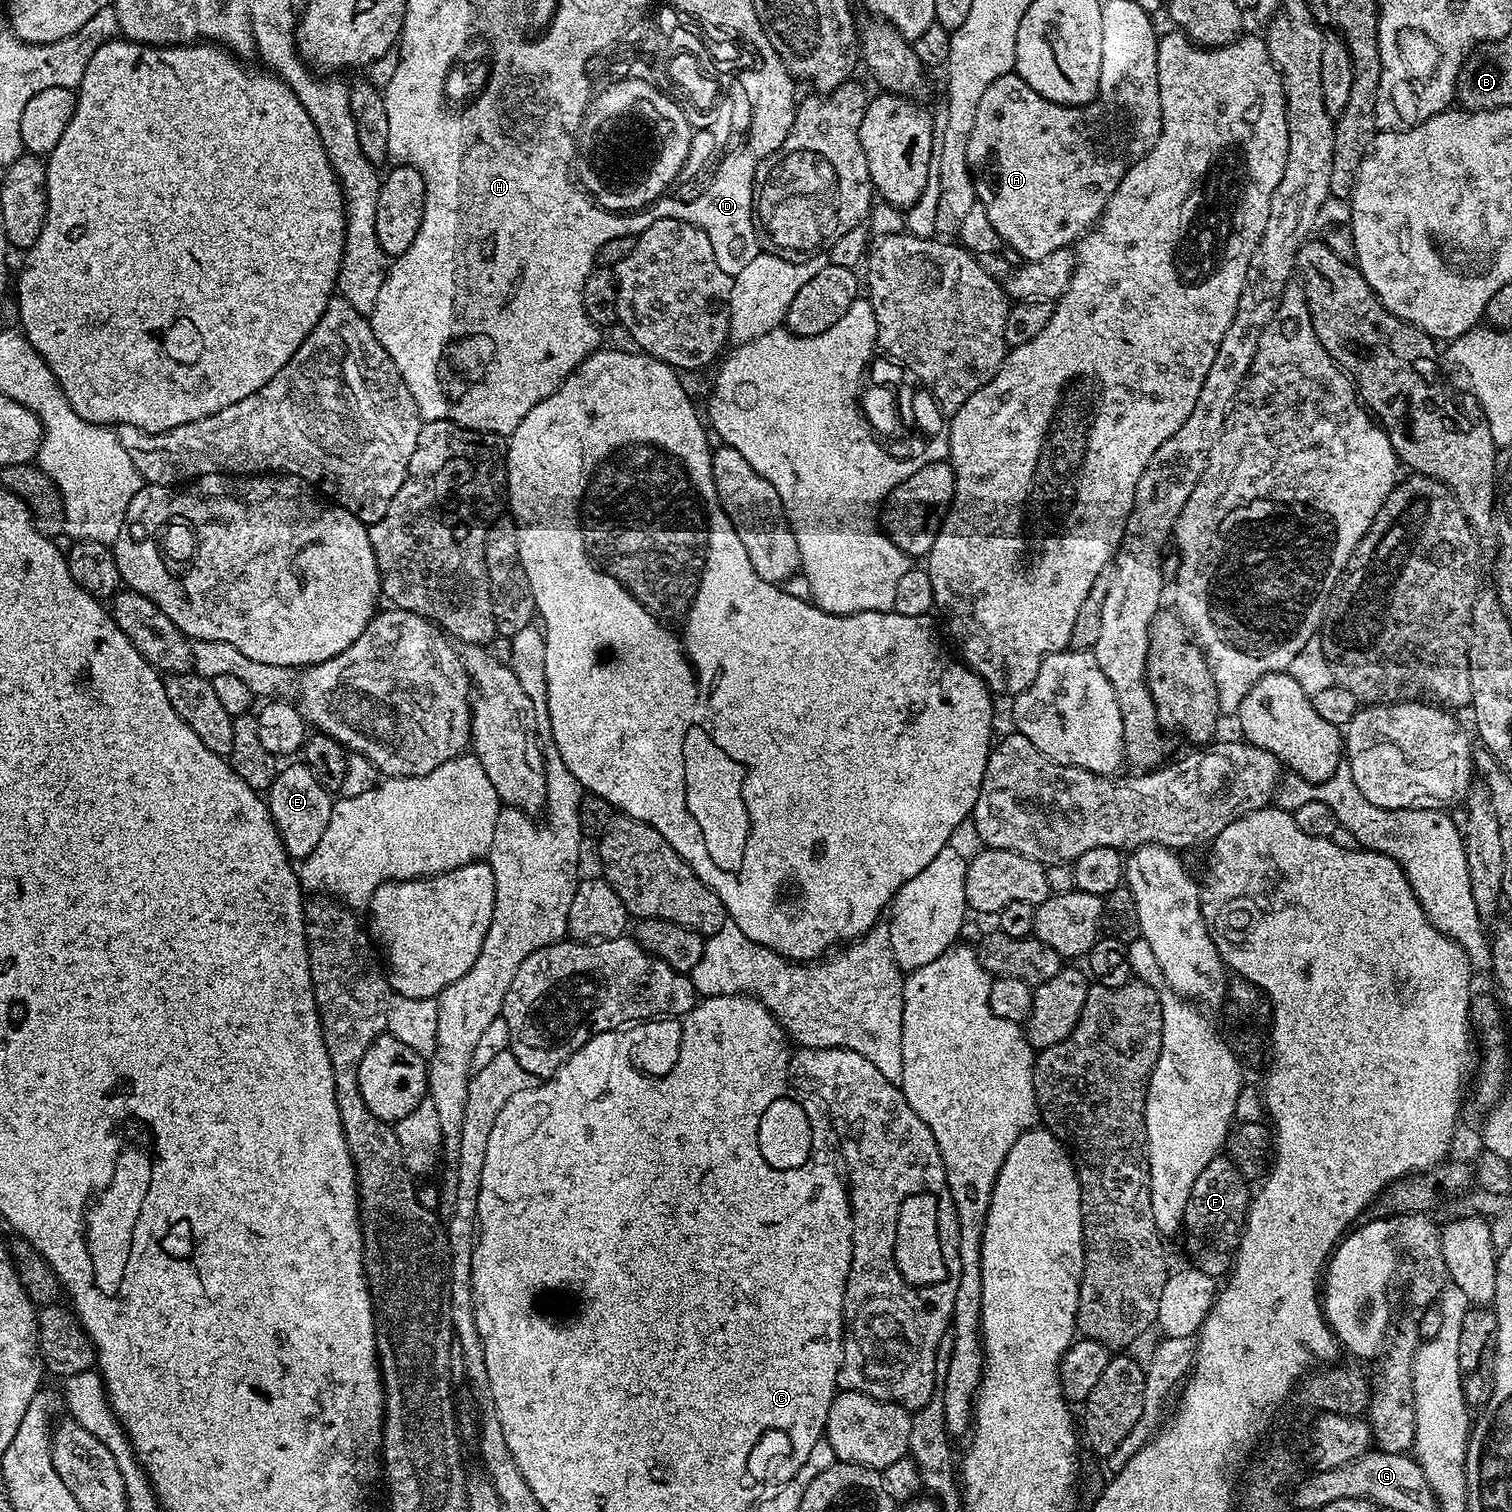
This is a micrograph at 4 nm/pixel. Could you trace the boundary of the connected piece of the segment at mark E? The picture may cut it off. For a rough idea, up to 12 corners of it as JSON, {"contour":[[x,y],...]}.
{"contour":[[303,762],[277,771],[266,803],[293,861],[330,822],[333,797]]}

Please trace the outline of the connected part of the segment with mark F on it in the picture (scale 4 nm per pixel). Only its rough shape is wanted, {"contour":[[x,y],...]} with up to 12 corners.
{"contour":[[1227,1158],[1201,1167],[1182,1225],[1191,1267],[1231,1269],[1250,1188]]}

